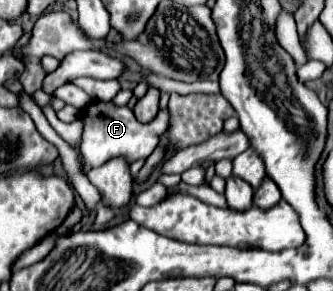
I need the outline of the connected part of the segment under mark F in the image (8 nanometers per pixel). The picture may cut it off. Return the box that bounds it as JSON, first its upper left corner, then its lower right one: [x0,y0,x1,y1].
[80,101,168,169]

